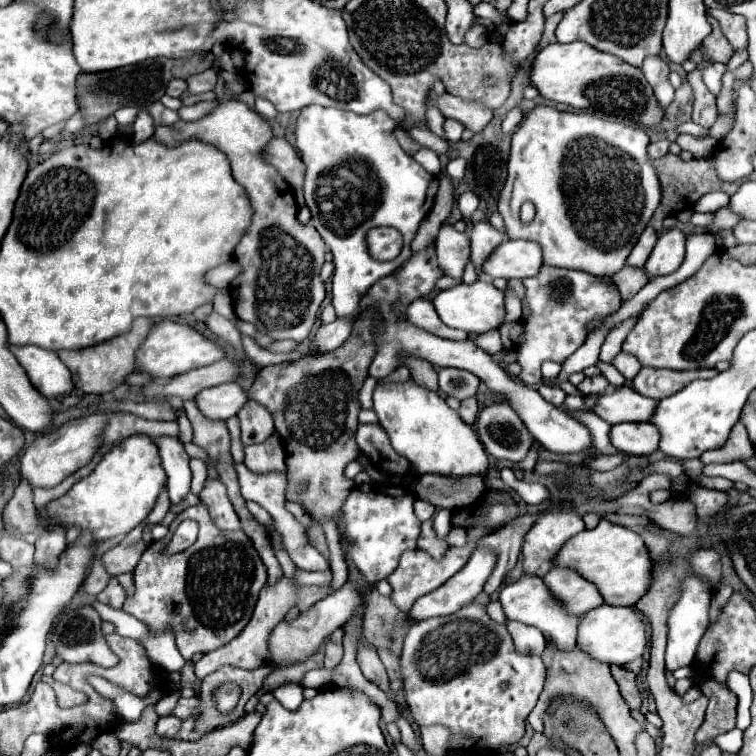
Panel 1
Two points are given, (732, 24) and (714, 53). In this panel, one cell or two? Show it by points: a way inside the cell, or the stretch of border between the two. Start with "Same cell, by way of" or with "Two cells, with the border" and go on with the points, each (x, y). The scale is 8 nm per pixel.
Two cells, with the border (708, 17), (713, 17), (716, 20), (718, 20), (720, 26), (722, 26), (722, 31), (724, 32), (725, 37), (733, 46), (734, 53)

